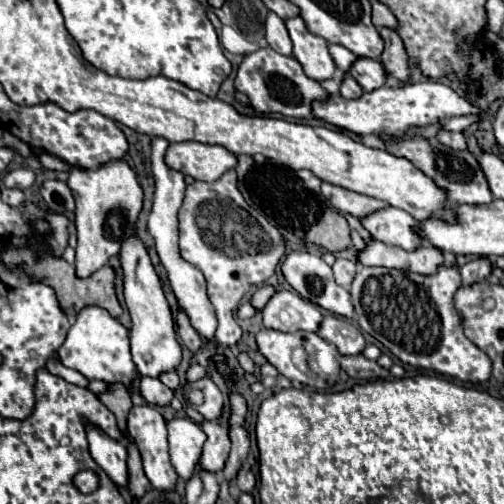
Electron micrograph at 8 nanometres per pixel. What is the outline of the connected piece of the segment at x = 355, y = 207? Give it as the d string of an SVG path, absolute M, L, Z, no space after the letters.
M321 183L321 193L339 209L339 211L347 211L351 215L355 215L357 219L377 211L377 209L383 209L387 203L385 201L379 201L375 197L367 197L367 195L361 195L361 193L355 193L355 191L349 191L349 189L343 189L343 187L337 187L337 185L331 185L331 183Z

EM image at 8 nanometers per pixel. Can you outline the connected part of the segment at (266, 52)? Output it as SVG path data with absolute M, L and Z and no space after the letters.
M271 47L257 49L255 53L247 55L241 61L235 77L235 89L249 95L251 107L255 107L255 111L259 113L281 113L285 117L297 117L297 119L311 115L311 101L327 99L329 95L325 89L321 89L321 85L315 79L303 73L295 57L279 55Z

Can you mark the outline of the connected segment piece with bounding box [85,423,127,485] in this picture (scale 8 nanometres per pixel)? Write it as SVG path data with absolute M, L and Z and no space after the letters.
M87 423L87 439L91 457L97 461L97 465L113 479L117 485L127 485L127 449L121 445L121 441L111 439L105 431L95 427L93 423Z

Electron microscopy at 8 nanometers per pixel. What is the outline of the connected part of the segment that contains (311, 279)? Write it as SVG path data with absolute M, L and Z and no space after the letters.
M293 251L285 257L285 261L281 263L281 269L283 269L283 275L287 279L287 283L307 301L335 313L335 315L341 315L341 317L347 317L351 319L353 317L353 305L351 305L351 299L349 299L349 293L347 289L339 287L333 279L333 271L331 267L317 255L313 253L307 253L307 251Z

